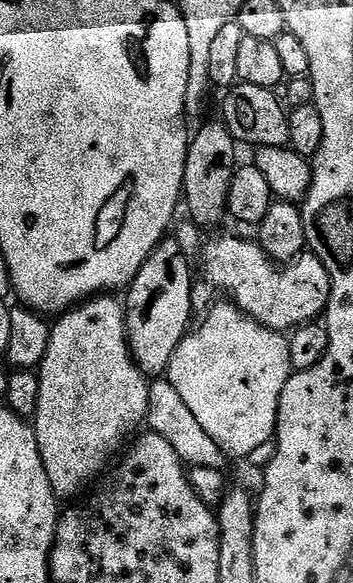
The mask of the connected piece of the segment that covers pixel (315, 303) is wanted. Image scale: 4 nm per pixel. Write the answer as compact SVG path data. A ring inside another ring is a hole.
M225 234L206 244L201 266L205 269L206 280L215 289L222 290L226 294L224 297L238 309L269 329L292 331L320 319L329 307L331 276L311 252L302 253L300 258L280 266L260 242Z

